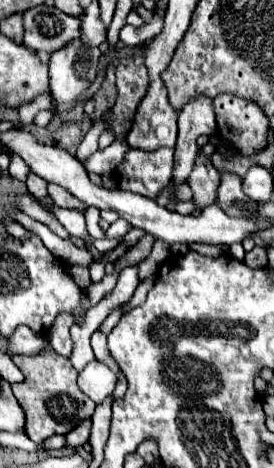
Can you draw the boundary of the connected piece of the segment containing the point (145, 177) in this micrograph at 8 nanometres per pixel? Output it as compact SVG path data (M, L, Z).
M131 149L123 163L117 167L113 177L117 179L121 189L129 189L133 193L145 195L149 199L157 199L161 191L169 185L173 169L173 151L157 149L153 153Z

